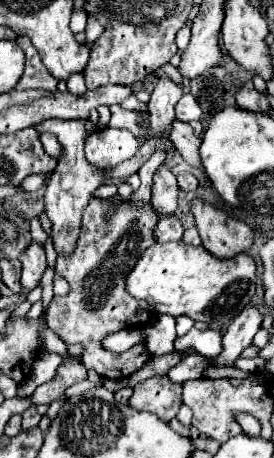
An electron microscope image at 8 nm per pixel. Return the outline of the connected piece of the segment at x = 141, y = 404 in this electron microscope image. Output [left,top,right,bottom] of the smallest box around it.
[129,376,190,438]

